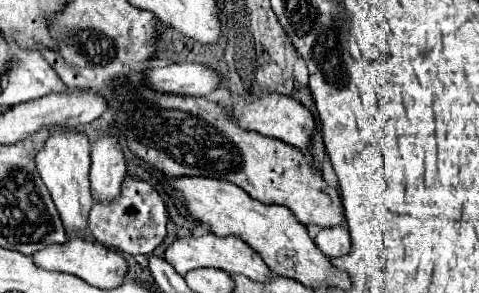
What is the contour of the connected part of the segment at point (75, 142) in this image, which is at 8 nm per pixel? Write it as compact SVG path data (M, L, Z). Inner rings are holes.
M71 130L71 132L51 132L51 136L47 138L45 146L35 154L35 168L43 180L43 184L47 186L47 190L51 192L51 198L59 210L59 216L63 220L63 226L67 230L69 236L73 236L75 230L83 230L85 234L89 234L87 230L87 214L91 210L93 198L91 198L91 190L89 190L89 140L83 132Z

